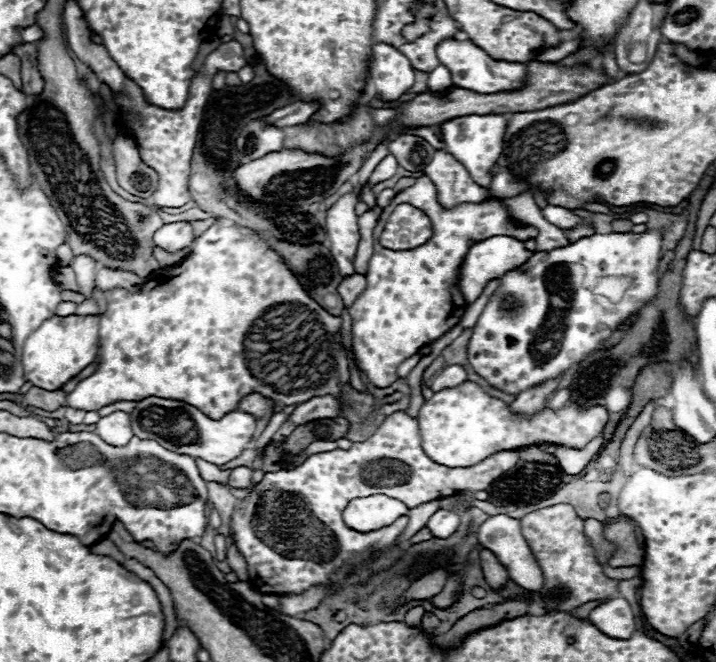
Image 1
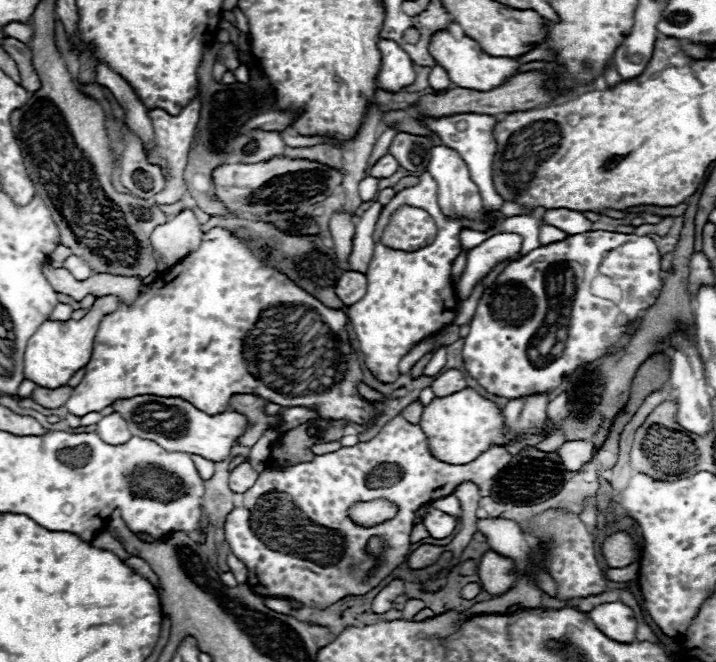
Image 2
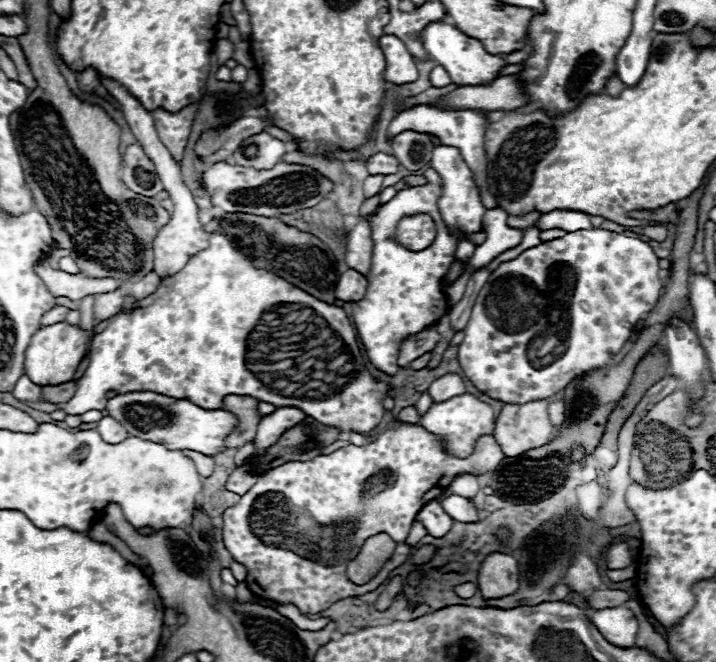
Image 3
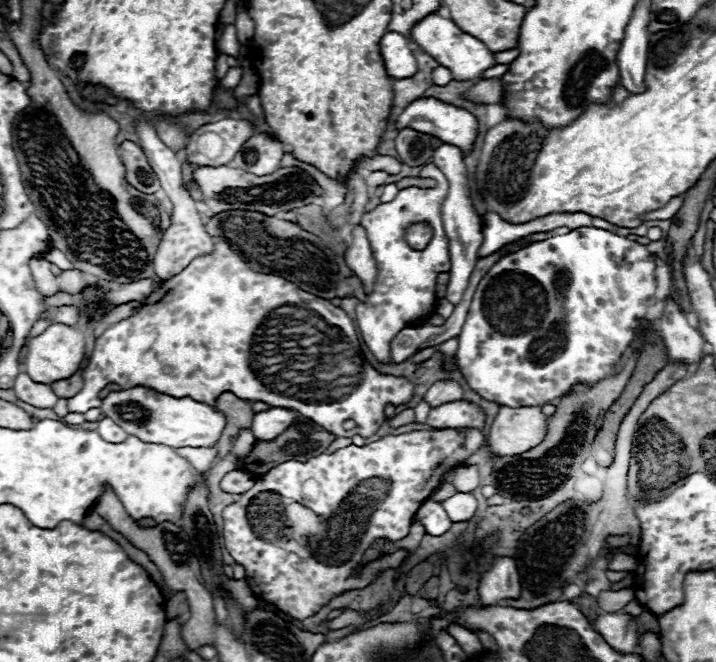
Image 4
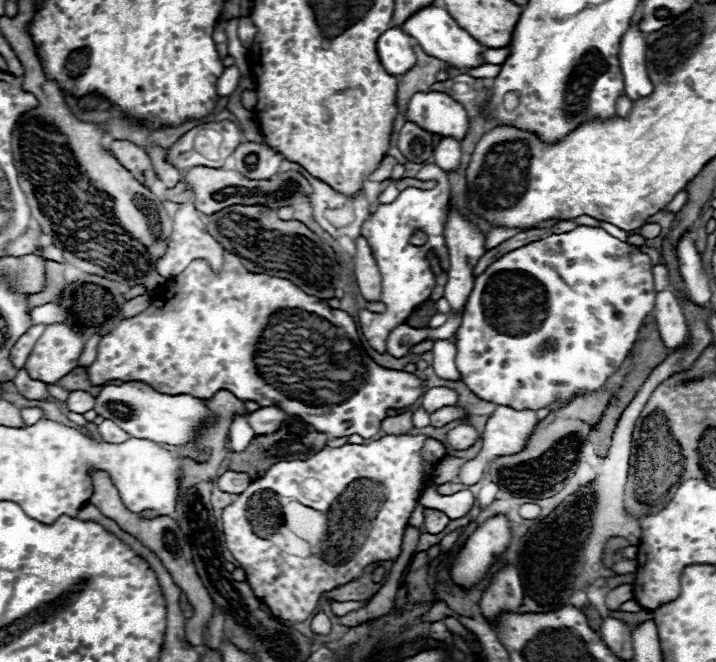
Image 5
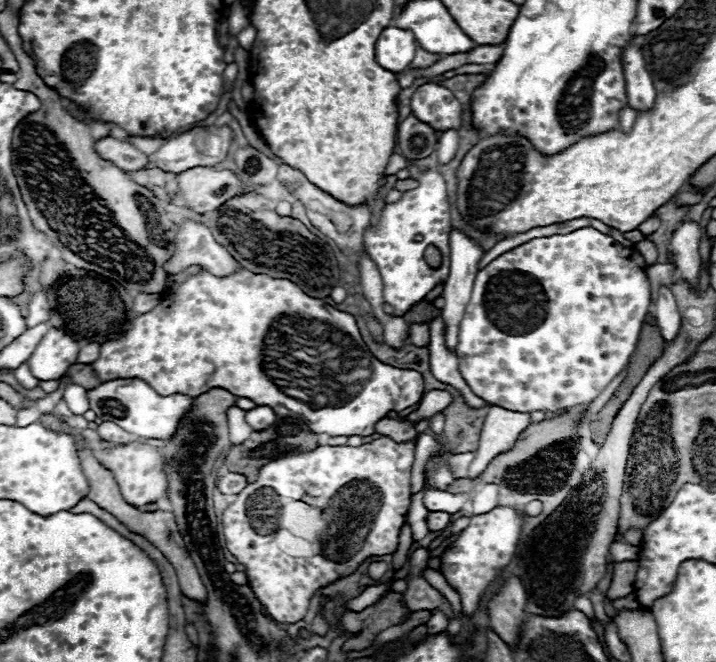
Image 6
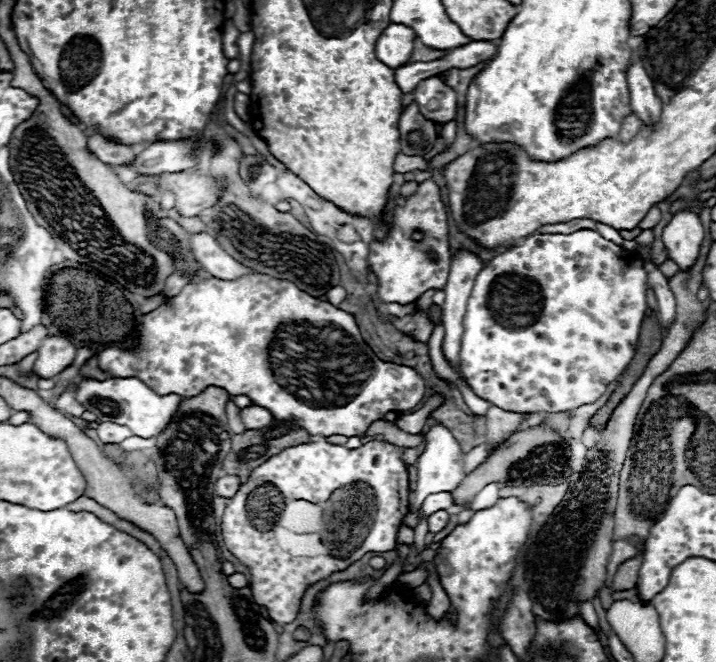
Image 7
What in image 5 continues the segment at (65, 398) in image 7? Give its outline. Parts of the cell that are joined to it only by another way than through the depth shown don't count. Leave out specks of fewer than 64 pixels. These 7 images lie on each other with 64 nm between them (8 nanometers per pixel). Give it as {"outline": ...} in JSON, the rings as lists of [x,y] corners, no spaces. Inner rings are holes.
{"outline":[[[80,392],[80,394],[68,394],[68,410],[76,414],[84,414],[94,408],[94,396],[90,392]]]}

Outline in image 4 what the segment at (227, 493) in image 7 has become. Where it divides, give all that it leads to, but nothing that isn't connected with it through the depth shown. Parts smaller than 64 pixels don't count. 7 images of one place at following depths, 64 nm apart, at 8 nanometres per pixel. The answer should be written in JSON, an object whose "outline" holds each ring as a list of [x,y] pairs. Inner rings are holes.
{"outline":[[[242,470],[228,472],[220,482],[220,488],[230,494],[242,494],[242,492],[250,490],[252,486],[254,486],[254,476],[250,472],[242,472]]]}

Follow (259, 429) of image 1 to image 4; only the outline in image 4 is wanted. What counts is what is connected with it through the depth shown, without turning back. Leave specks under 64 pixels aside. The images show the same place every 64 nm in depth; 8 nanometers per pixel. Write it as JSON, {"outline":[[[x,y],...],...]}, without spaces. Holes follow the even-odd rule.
{"outline":[[[224,392],[216,398],[214,410],[222,412],[226,416],[226,426],[220,434],[220,440],[214,444],[218,450],[218,458],[224,458],[232,450],[232,442],[234,442],[238,428],[240,426],[252,426],[254,412],[252,412],[248,400],[240,400],[238,396],[234,396],[230,392]]]}

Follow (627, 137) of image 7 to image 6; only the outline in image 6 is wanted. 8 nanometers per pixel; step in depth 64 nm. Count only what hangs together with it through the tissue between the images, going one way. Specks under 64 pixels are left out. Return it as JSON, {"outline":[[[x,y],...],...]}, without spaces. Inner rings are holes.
{"outline":[[[626,106],[622,112],[620,112],[620,130],[622,132],[630,132],[632,130],[632,126],[634,126],[634,122],[636,122],[636,112],[630,108],[630,106]]]}

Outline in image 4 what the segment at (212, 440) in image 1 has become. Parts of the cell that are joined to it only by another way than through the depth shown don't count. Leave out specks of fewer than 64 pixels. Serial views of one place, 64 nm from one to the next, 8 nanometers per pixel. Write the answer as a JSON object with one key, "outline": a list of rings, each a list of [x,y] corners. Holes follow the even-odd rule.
{"outline":[[[134,386],[126,390],[112,390],[100,406],[106,418],[112,418],[120,428],[124,428],[130,436],[138,436],[140,440],[150,440],[156,444],[166,444],[170,448],[182,446],[214,446],[226,420],[212,406],[192,400],[190,396],[174,398],[168,394],[160,394],[146,386]]]}

